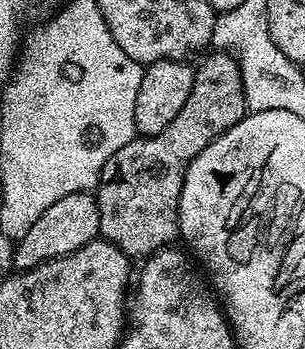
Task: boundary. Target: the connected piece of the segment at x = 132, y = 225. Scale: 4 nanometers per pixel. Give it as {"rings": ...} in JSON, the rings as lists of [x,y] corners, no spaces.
{"rings":[[[212,51],[209,54],[201,65],[195,66],[194,87],[182,111],[174,115],[173,121],[163,131],[158,131],[158,135],[149,137],[137,135],[130,143],[126,143],[126,147],[122,147],[122,151],[114,151],[106,167],[102,167],[100,183],[94,190],[100,212],[100,237],[114,243],[130,259],[136,259],[136,257],[147,259],[159,249],[169,248],[175,242],[172,240],[180,237],[180,196],[188,164],[207,145],[214,143],[218,135],[234,127],[234,123],[238,123],[246,116],[244,88],[238,63],[231,53]]]}

